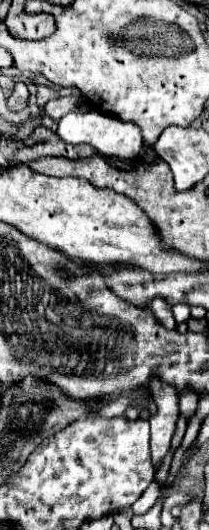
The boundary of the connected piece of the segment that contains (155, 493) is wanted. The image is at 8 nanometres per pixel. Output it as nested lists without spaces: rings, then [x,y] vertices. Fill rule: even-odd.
[[[152,480],[150,488],[146,488],[146,492],[138,498],[138,502],[132,504],[134,514],[146,514],[146,512],[156,504],[156,500],[158,500],[158,496],[160,496],[160,490],[162,490],[162,486],[160,486],[156,480]]]

